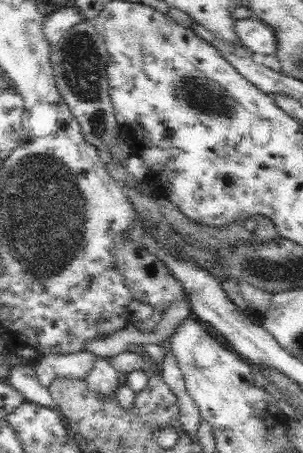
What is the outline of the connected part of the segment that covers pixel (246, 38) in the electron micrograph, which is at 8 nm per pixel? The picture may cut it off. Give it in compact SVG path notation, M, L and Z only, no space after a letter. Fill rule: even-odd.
M257 16L235 20L235 33L240 43L251 52L275 55L275 33Z

